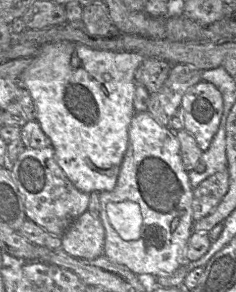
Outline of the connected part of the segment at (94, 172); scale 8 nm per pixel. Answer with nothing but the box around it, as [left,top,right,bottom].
[19,41,145,194]

